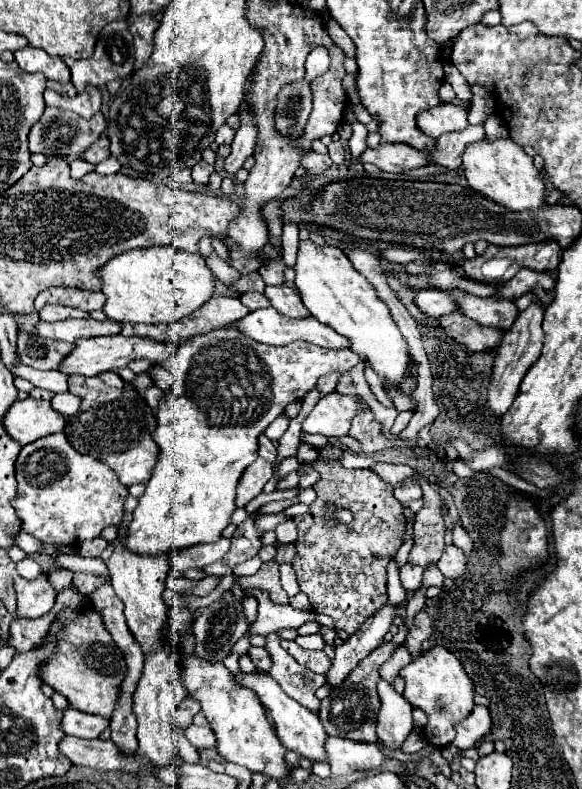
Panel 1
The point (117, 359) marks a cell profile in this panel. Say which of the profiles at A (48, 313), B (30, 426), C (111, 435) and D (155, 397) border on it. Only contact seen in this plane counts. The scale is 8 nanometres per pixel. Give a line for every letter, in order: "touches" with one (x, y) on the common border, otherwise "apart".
A: apart
B: apart
C: touches (93, 375)
D: apart

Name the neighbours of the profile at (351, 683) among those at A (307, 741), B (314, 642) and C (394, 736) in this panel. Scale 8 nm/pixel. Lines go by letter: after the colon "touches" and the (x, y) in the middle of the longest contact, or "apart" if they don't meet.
A: touches (322, 724)
B: apart
C: touches (378, 709)

